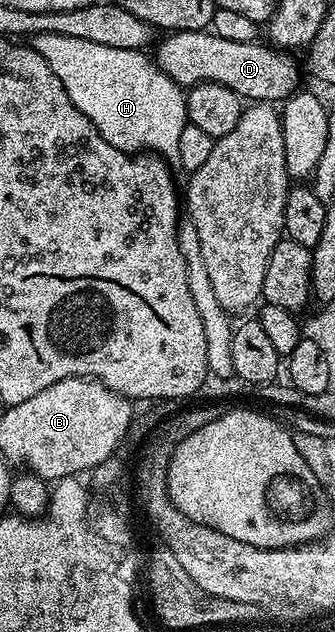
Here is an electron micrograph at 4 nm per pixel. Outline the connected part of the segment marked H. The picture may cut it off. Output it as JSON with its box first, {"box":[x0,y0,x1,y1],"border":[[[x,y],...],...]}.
{"box":[31,34,187,163],"border":[[[34,34],[31,45],[47,64],[51,64],[51,72],[59,76],[59,84],[67,92],[71,104],[83,112],[95,124],[99,136],[107,140],[115,148],[125,154],[140,154],[152,152],[165,159],[166,162],[176,163],[179,156],[179,135],[187,125],[186,91],[167,72],[157,67],[148,53],[127,48],[107,48],[107,44],[95,44],[95,40],[78,40],[75,36],[59,36],[58,34]]]}

